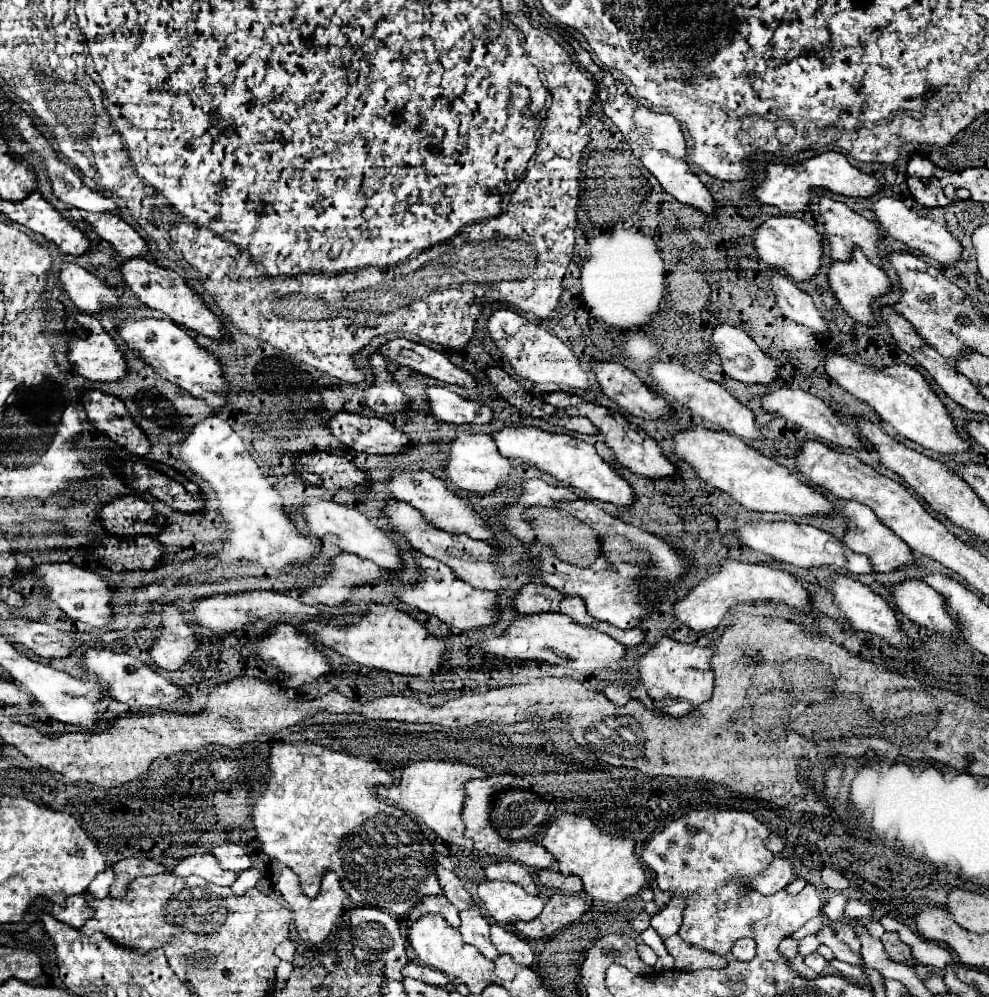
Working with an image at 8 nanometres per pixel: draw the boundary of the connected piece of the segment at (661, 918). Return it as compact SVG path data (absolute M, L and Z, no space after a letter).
M674 896L662 912L652 916L652 928L658 932L662 940L678 934L682 924L682 908L686 906L686 900L682 896Z

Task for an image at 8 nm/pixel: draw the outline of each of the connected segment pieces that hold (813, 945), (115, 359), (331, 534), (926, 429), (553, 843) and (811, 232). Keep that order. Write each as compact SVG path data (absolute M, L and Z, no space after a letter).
M806 936L804 940L800 940L800 948L798 948L798 952L800 952L802 956L806 956L806 954L818 950L820 944L822 944L822 942L820 942L816 936Z
M98 328L88 338L72 340L68 360L80 376L92 382L118 382L128 374L124 352L104 328Z
M312 498L310 504L306 504L302 508L306 520L308 520L308 528L310 532L324 542L336 542L344 552L356 554L360 558L368 558L374 560L376 564L388 568L388 570L402 570L402 562L400 562L400 548L396 538L392 538L392 530L386 526L380 526L372 520L368 520L360 510L356 508L348 508L330 500L320 500L320 498Z
M828 352L826 372L852 396L872 406L876 414L884 422L888 422L900 436L928 450L934 450L938 454L972 452L972 446L964 438L960 438L956 424L950 418L948 410L944 408L942 400L938 398L938 394L932 390L932 386L926 382L926 378L918 370L902 364L902 366L888 366L882 372L878 372L876 368L862 364L856 356L842 356L836 352Z
M560 814L542 840L542 846L556 856L562 874L580 876L588 896L614 904L636 896L646 884L646 872L636 858L634 844L634 838L612 836L598 828L588 816L578 814Z
M782 216L782 218L770 218L754 232L754 248L758 250L760 258L770 264L772 268L782 270L796 282L808 282L820 272L822 264L822 234L810 226L808 222L794 218L794 216Z

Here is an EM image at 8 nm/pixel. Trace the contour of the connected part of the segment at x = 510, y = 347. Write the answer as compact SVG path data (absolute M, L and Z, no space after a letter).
M506 308L496 310L488 320L488 332L490 332L492 340L498 344L498 348L508 356L508 360L518 376L532 380L536 384L564 384L574 390L590 388L588 374L582 370L580 360L570 350L570 346L564 344L558 336L540 328L536 322L528 320L526 316L506 310Z

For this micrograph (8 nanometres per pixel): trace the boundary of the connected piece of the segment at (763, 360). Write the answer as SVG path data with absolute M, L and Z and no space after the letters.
M722 324L714 330L712 344L730 378L744 384L772 384L780 378L776 360L768 358L746 332Z

